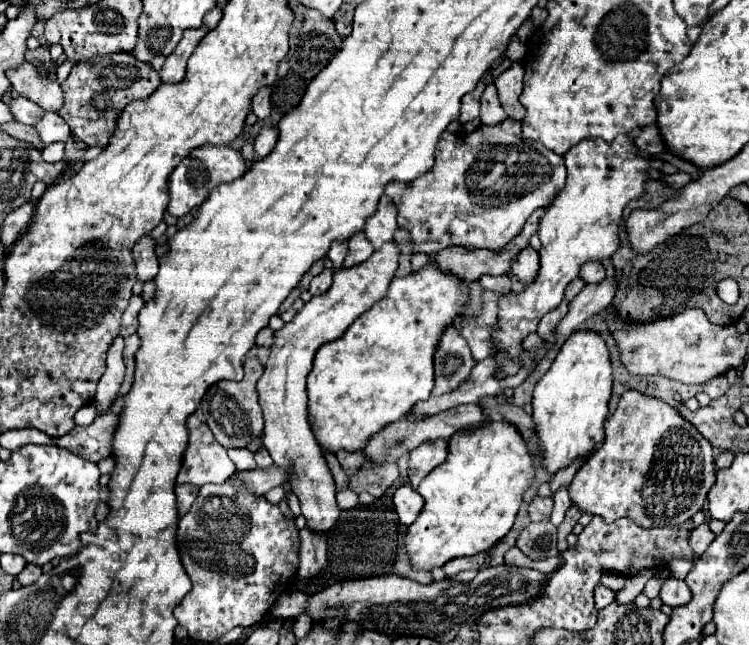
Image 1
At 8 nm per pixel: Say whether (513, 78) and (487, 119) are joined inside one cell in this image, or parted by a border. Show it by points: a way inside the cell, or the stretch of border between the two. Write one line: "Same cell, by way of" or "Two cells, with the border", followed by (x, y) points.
Two cells, with the border (494, 82), (498, 90), (498, 97), (501, 106), (503, 107), (503, 110), (507, 113), (508, 117)

